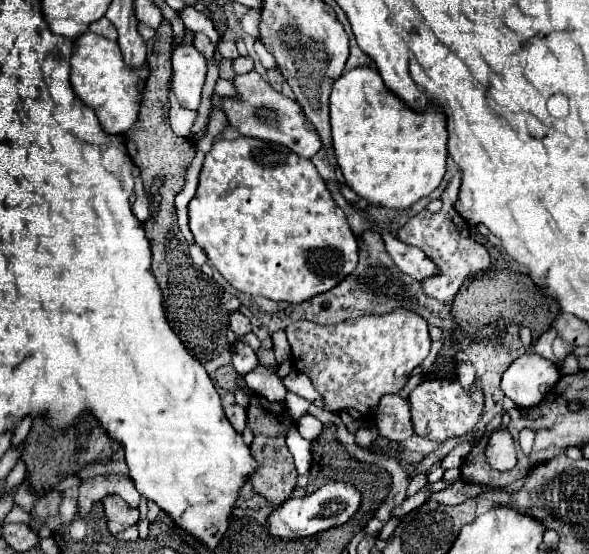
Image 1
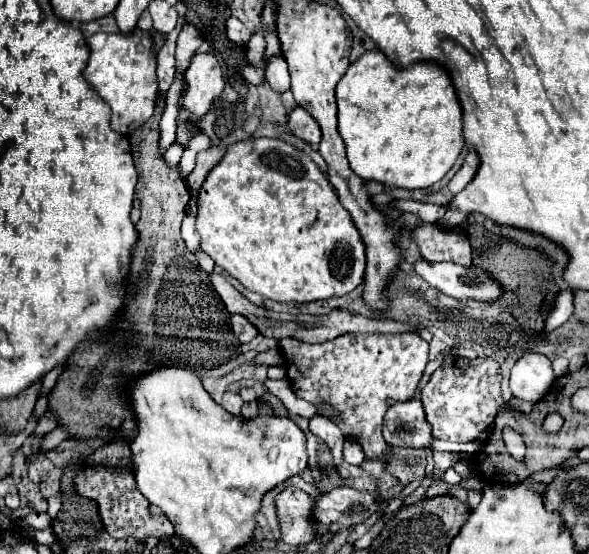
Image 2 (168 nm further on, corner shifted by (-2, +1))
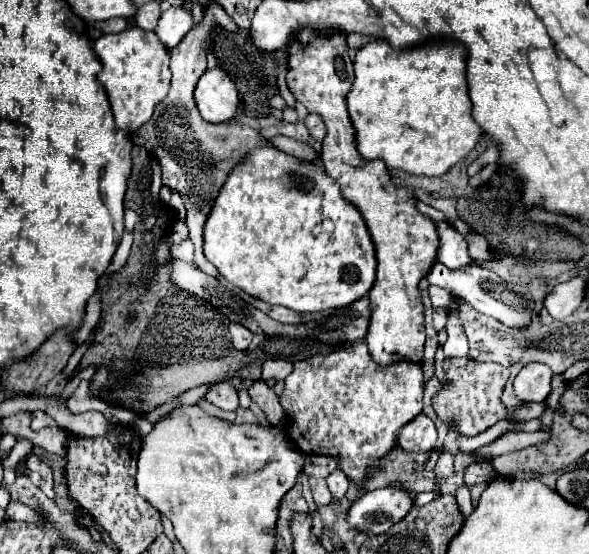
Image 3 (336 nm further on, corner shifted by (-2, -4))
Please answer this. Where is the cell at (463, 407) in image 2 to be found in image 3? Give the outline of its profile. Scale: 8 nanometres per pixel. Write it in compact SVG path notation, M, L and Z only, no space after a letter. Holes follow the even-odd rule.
M448 358L442 366L446 372L446 384L442 384L434 394L432 406L436 410L436 416L446 422L448 428L456 428L462 436L476 436L494 426L498 420L526 422L540 418L540 414L546 410L546 404L522 404L516 408L514 416L510 416L508 408L500 400L504 384L508 380L508 370L500 364L482 364L470 358Z

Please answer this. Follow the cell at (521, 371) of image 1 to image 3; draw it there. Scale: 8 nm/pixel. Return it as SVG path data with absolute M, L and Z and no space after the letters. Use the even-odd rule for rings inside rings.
M526 364L514 378L514 392L522 402L546 402L550 394L552 370L546 364Z

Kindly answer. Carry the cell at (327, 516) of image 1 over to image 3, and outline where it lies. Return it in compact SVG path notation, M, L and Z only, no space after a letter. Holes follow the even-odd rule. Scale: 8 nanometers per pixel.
M380 488L364 492L360 500L352 502L346 512L346 522L366 534L384 534L392 524L408 514L414 498L402 488Z

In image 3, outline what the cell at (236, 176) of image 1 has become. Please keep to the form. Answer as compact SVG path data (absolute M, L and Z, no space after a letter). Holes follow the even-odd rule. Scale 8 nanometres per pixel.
M274 146L254 148L228 174L226 182L222 184L222 188L218 192L216 202L212 204L212 212L208 214L206 224L204 224L204 256L216 266L216 270L228 282L242 288L246 294L250 294L254 298L260 298L260 300L264 300L264 302L268 302L272 306L284 306L284 308L292 308L296 312L320 312L320 310L328 310L328 308L344 308L344 306L352 304L354 300L360 300L360 298L364 298L368 294L368 290L374 284L374 274L376 274L374 244L370 240L366 224L364 224L360 212L340 196L340 188L338 188L336 181L330 180L316 164L312 164L308 160L300 160L300 158L290 156L286 152L280 152Z

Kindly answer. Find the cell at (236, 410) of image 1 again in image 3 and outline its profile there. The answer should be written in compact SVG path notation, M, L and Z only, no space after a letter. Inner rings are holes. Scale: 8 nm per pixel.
M224 380L220 384L214 384L212 390L206 394L206 400L212 402L214 406L226 410L226 412L236 412L240 408L236 388L228 380Z

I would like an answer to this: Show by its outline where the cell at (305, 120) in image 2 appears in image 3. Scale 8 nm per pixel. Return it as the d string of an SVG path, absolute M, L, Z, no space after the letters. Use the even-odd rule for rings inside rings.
M308 114L308 116L304 118L304 124L306 124L306 128L310 130L310 136L312 136L314 140L322 140L322 138L324 138L324 134L326 134L326 126L324 126L324 122L322 122L320 116L316 116L316 114Z

